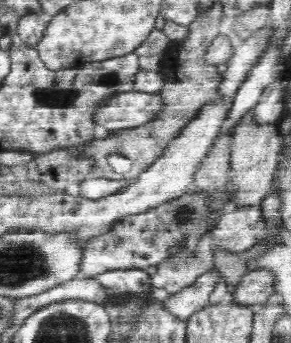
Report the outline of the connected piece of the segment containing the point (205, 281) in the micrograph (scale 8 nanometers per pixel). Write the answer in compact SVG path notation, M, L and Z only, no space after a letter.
M202 274L190 286L184 286L178 292L170 293L170 296L158 305L166 313L186 323L193 314L209 304L212 286L214 276Z

